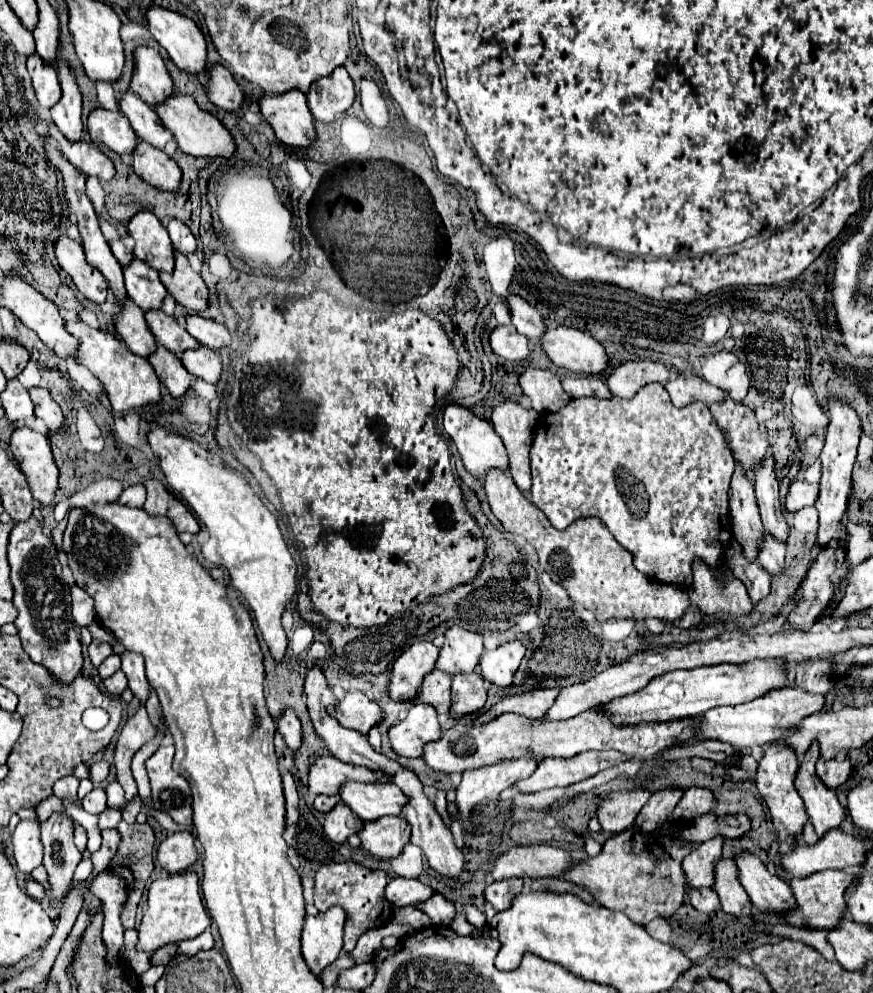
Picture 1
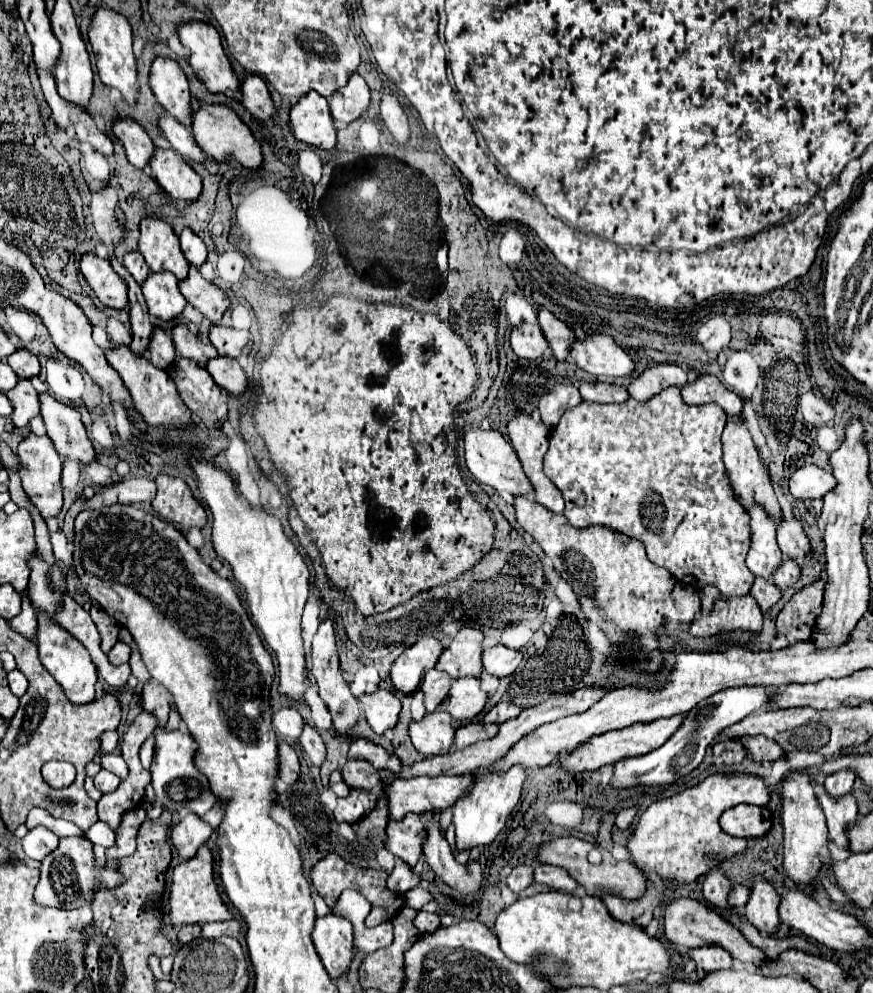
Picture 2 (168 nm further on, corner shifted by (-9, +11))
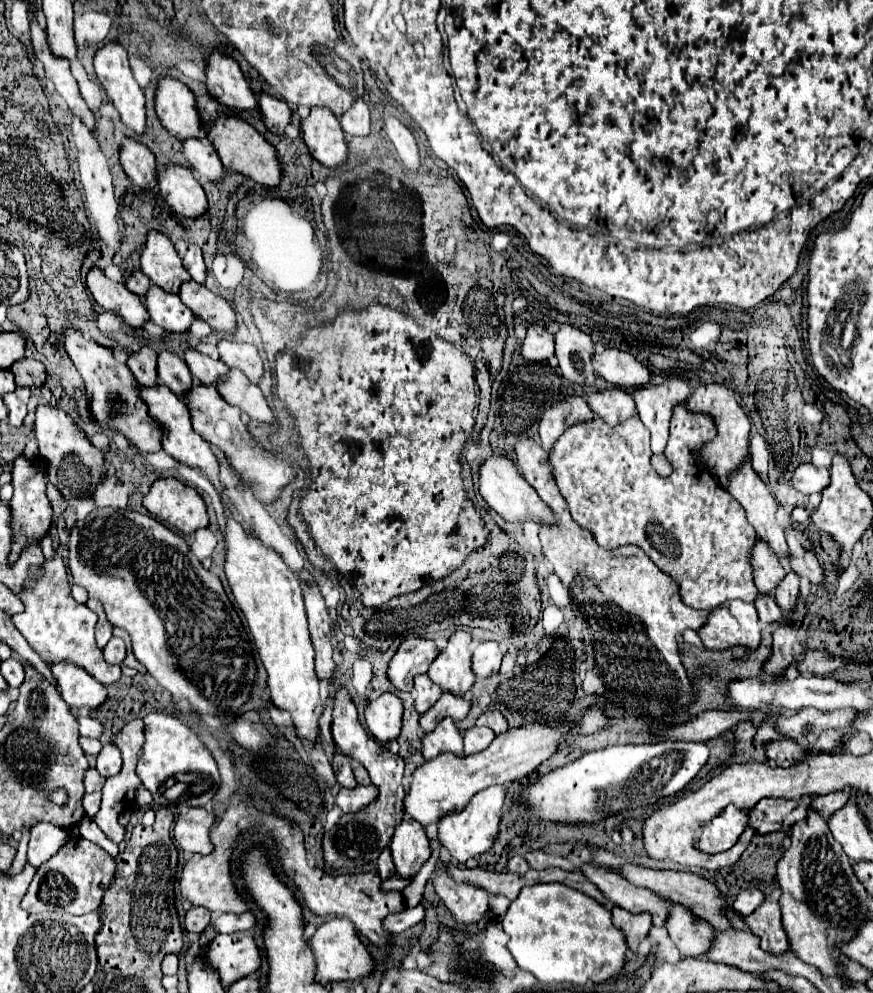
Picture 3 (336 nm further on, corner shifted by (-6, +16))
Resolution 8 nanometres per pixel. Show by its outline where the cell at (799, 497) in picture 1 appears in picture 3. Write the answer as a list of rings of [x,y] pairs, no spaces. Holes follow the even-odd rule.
[[[801,464],[793,474],[793,486],[801,494],[813,494],[821,492],[829,486],[829,470],[817,468],[813,464]]]

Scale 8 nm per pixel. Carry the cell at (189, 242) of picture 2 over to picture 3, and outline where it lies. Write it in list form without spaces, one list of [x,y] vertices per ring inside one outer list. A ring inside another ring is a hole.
[[[189,246],[185,258],[183,258],[183,266],[187,268],[187,272],[191,274],[191,278],[197,282],[197,284],[205,284],[205,276],[207,276],[207,270],[205,270],[205,262],[203,262],[203,254],[201,254],[201,248],[199,246]]]

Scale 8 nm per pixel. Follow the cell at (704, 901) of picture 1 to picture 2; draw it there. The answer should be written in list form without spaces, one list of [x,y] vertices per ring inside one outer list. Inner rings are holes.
[[[732,885],[732,893],[728,893],[728,905],[732,909],[742,909],[748,901],[748,889],[744,885]]]

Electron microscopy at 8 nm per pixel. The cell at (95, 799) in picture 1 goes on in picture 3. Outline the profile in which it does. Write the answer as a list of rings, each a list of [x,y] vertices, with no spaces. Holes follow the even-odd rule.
[[[105,744],[97,754],[97,770],[101,776],[115,776],[121,770],[121,752],[113,744]]]

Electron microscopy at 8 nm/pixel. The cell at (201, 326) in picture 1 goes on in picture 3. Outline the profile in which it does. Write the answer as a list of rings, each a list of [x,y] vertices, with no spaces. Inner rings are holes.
[[[221,340],[219,346],[219,358],[229,366],[241,370],[251,382],[259,384],[263,376],[263,360],[257,354],[257,348],[253,344],[239,344],[239,342],[229,342]]]

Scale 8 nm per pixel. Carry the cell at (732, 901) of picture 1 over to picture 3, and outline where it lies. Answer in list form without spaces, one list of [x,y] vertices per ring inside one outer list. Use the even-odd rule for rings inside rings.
[[[765,900],[751,916],[745,918],[749,930],[759,936],[761,948],[771,954],[785,954],[789,950],[787,934],[781,924],[781,910],[777,902]]]

